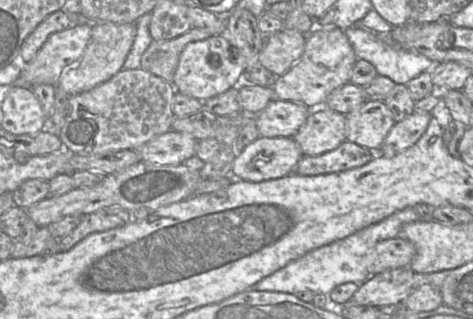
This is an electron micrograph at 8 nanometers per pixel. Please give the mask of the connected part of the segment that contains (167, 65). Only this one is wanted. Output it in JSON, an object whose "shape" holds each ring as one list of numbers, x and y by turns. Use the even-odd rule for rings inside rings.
{"shape":[[191,28,171,40,152,40,142,55,140,68,172,84,180,54,186,45,209,37,211,33,208,30]]}

